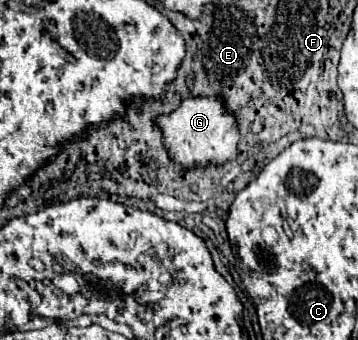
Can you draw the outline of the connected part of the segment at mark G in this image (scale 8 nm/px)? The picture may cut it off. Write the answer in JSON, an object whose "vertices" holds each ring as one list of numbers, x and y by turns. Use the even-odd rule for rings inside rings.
{"vertices":[[186,98,180,108,168,116,160,116,158,126,164,134,164,146,168,148,172,160,184,168,224,164,236,158,238,130,236,118,230,116,218,98]]}

